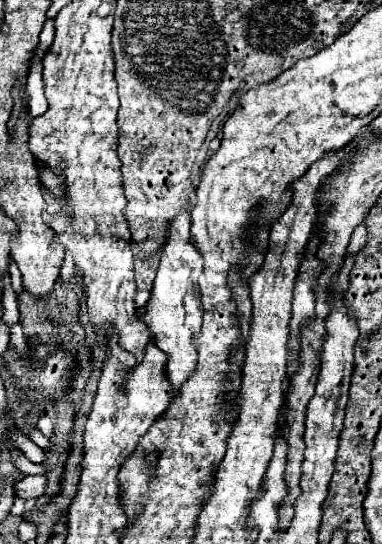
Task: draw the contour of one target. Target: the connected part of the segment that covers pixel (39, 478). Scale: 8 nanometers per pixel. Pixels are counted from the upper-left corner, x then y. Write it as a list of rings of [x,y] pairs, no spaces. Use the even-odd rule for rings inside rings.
[[[25,475],[21,485],[17,485],[17,497],[21,499],[39,499],[47,493],[47,477],[45,475]]]

